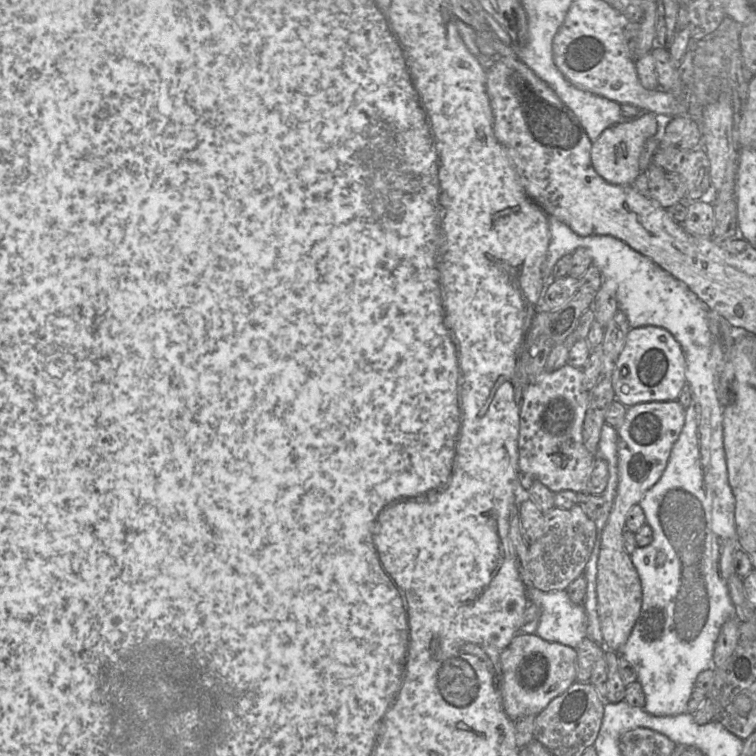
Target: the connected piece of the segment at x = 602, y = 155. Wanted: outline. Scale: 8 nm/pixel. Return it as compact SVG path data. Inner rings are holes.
M642 112L637 117L605 129L591 148L591 162L597 174L612 185L631 185L640 174L639 158L646 141L658 132L656 115Z

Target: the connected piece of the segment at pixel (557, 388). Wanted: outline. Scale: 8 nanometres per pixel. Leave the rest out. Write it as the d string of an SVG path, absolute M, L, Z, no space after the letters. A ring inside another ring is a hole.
M569 364L554 372L541 372L526 386L520 410L518 437L518 484L524 490L529 490L535 481L540 481L554 493L563 490L575 493L585 491L595 459L595 455L586 449L582 435L590 392L584 386L582 368Z

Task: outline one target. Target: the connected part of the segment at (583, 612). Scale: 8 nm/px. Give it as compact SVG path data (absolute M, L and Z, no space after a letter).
M596 534L594 549L584 568L583 575L587 581L587 588L583 604L573 603L569 599L566 590L543 592L535 587L526 588L526 595L529 604L534 604L541 610L540 621L535 632L535 634L540 638L551 642L558 642L574 649L585 637L590 638L598 644L603 643L597 611L596 594L597 563L600 552L601 536L602 534Z

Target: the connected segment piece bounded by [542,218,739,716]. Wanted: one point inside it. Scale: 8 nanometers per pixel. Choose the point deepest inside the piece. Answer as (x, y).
(691, 509)

